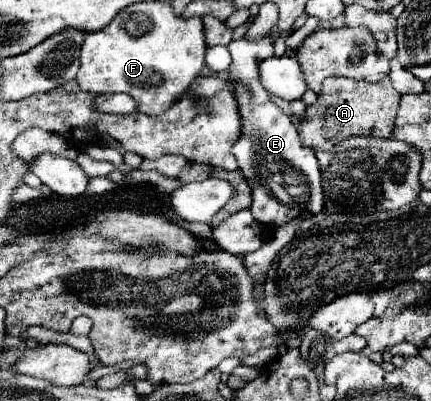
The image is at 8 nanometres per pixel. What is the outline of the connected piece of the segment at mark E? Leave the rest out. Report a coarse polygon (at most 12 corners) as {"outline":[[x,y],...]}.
{"outline":[[238,39],[228,83],[242,121],[232,155],[254,219],[322,213],[316,155],[264,91],[268,39]]}

